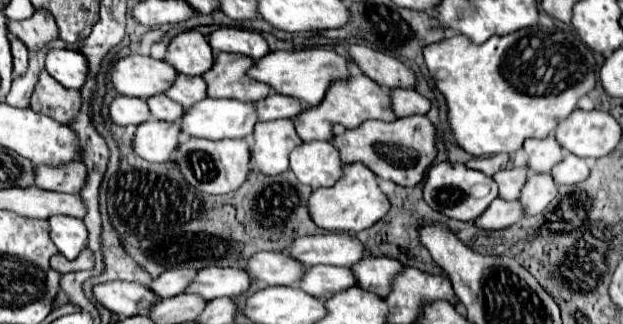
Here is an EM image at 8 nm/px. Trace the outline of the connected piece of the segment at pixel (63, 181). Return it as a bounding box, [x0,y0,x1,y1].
[34,164,88,194]

